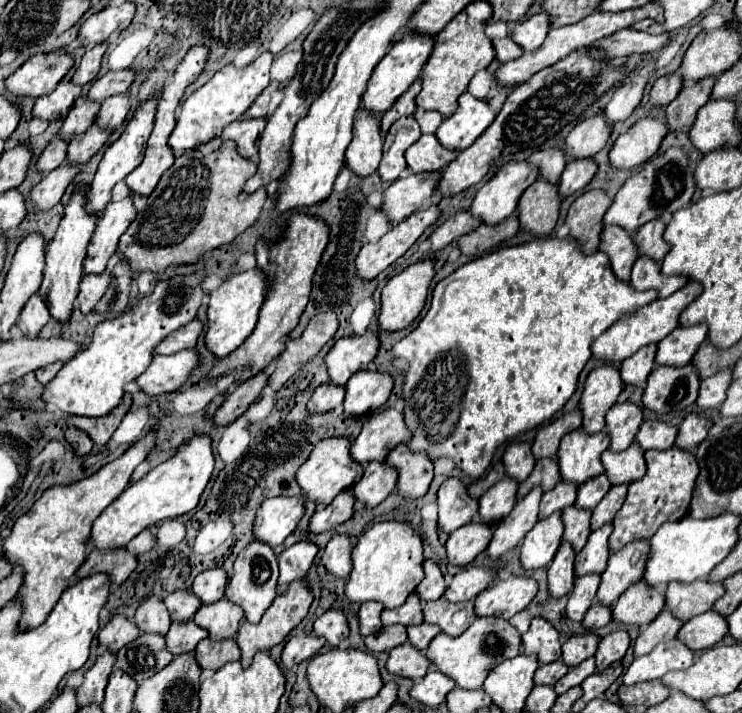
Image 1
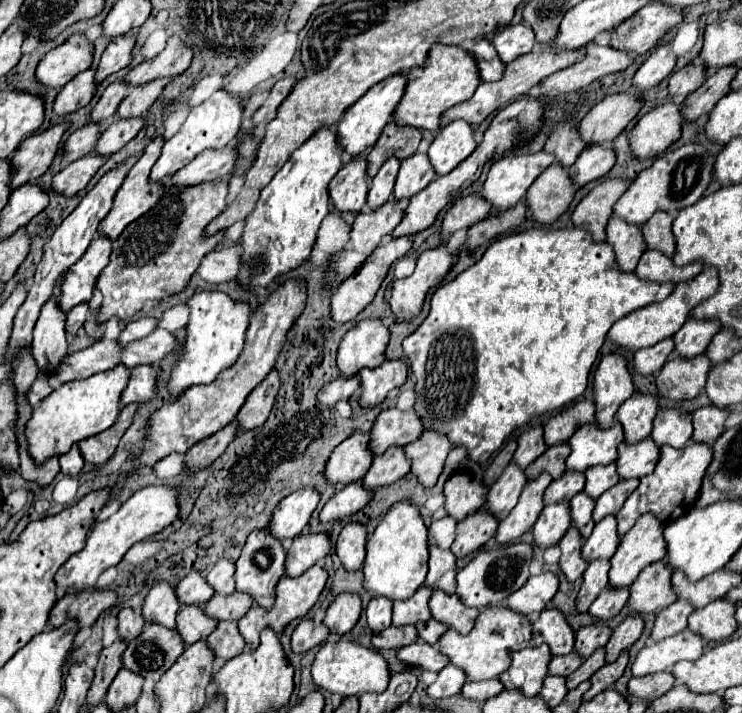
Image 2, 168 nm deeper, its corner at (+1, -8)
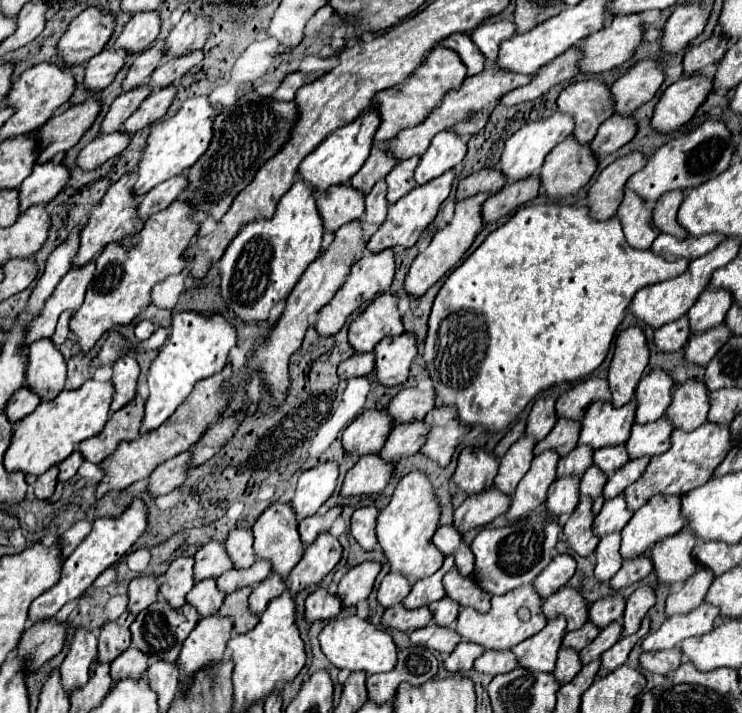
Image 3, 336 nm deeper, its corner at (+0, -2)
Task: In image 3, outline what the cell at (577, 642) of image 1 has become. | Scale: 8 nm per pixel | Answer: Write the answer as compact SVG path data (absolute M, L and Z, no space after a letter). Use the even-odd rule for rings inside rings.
M618 594L608 596L608 598L598 600L598 602L594 602L594 604L590 606L590 610L588 610L588 616L590 616L590 618L588 618L588 620L590 620L596 628L606 628L608 624L618 622L618 620L622 618L624 606L626 606L626 602L624 602Z

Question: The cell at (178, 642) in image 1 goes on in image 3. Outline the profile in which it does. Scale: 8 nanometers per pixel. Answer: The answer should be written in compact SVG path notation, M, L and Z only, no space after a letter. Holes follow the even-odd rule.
M202 580L196 582L194 588L188 592L186 602L198 610L200 618L206 618L220 610L224 602L224 594L216 588L216 580Z

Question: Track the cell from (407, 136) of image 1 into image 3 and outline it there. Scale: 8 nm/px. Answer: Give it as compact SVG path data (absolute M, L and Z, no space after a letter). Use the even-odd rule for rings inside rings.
M386 180L376 182L376 186L366 194L366 212L364 212L364 220L368 224L376 224L380 226L386 218L386 210L388 210L388 200L386 200Z

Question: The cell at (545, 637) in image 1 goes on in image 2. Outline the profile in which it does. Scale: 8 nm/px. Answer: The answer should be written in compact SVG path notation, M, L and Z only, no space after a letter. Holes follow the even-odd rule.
M545 608L533 622L531 644L539 646L543 642L549 644L553 656L561 656L573 650L575 632L559 608Z

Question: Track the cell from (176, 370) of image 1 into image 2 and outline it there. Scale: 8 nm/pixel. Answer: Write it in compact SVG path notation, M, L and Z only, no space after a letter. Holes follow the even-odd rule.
M135 366L131 370L131 378L127 388L121 394L121 404L127 406L131 402L147 402L155 396L155 374L153 366Z

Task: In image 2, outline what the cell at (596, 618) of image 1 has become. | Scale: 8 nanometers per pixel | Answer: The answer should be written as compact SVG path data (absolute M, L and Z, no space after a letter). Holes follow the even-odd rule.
M605 588L597 600L591 604L589 612L599 618L599 620L609 620L613 618L615 614L621 612L621 608L627 604L627 598L629 598L629 588Z

